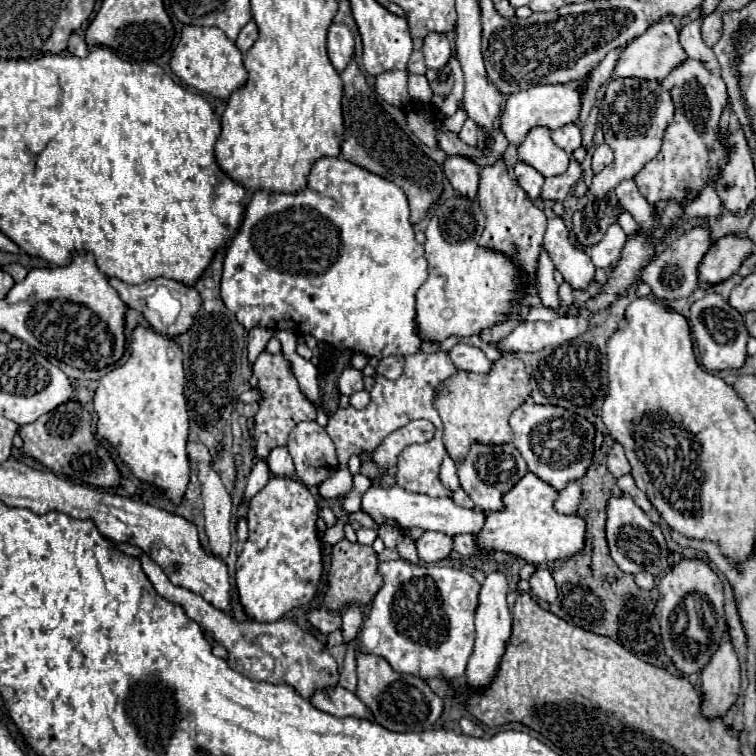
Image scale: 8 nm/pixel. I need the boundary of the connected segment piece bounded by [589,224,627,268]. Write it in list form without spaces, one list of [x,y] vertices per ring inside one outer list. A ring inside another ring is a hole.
[[[613,224],[607,230],[605,238],[589,250],[589,256],[591,256],[591,262],[595,264],[595,268],[609,268],[619,258],[625,238],[627,238],[627,234],[621,230],[621,226]]]

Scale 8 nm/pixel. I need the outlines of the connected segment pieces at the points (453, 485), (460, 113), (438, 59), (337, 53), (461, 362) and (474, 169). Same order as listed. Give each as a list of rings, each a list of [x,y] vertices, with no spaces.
[[[447,454],[443,458],[443,464],[441,464],[441,482],[451,488],[451,490],[457,490],[459,488],[459,478],[457,478],[457,468],[455,468],[455,460]]]
[[[457,110],[451,118],[445,120],[445,128],[451,130],[451,132],[455,132],[455,134],[459,134],[459,132],[461,132],[461,126],[463,126],[463,122],[465,122],[465,118],[467,118],[465,110]]]
[[[429,34],[423,44],[423,54],[425,54],[425,64],[427,68],[443,68],[449,64],[451,58],[451,46],[447,36],[443,34]]]
[[[331,24],[327,34],[329,60],[337,72],[343,72],[355,52],[355,38],[345,24]]]
[[[457,344],[449,350],[449,358],[459,370],[469,370],[469,372],[489,372],[491,362],[485,358],[483,350],[469,346],[469,344]]]
[[[447,156],[445,164],[443,164],[443,172],[445,172],[447,180],[451,182],[451,186],[467,198],[475,198],[475,194],[477,194],[479,170],[481,170],[481,166],[475,164],[467,156]]]

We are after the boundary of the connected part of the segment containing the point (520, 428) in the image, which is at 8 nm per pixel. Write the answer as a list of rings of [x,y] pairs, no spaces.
[[[525,402],[513,410],[509,424],[515,434],[513,444],[525,458],[529,472],[551,484],[555,490],[561,490],[567,482],[583,478],[593,456],[595,428],[589,420],[557,406],[539,406]]]

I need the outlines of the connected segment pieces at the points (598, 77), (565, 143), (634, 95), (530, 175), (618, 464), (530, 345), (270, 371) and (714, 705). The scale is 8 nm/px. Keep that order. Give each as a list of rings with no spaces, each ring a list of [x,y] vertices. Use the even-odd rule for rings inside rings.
[[[611,50],[611,52],[603,58],[603,62],[589,74],[589,80],[587,80],[587,84],[585,84],[581,114],[579,114],[579,120],[577,120],[579,128],[583,128],[583,124],[585,124],[587,118],[589,118],[589,110],[591,110],[593,104],[595,104],[595,96],[597,96],[599,86],[611,78],[613,68],[615,68],[615,62],[617,62],[617,58],[619,58],[619,52],[621,52],[621,50]]]
[[[567,124],[567,126],[561,126],[553,132],[553,142],[563,148],[565,152],[573,152],[581,146],[581,132],[577,128],[577,124]]]
[[[613,78],[607,84],[603,100],[603,120],[601,128],[605,134],[605,144],[615,152],[615,160],[593,178],[591,192],[595,198],[607,198],[607,192],[613,190],[621,180],[633,178],[649,160],[659,154],[659,144],[667,124],[671,124],[675,106],[671,94],[661,86],[659,80],[639,80],[639,78]]]
[[[517,162],[517,166],[515,166],[515,178],[517,178],[517,184],[527,192],[527,196],[531,200],[539,200],[541,198],[543,176],[535,168],[531,168],[531,166],[523,164],[523,162]]]
[[[617,442],[613,444],[613,448],[611,448],[609,456],[607,456],[607,468],[609,468],[609,472],[611,472],[615,478],[619,478],[619,476],[623,476],[623,474],[629,474],[629,470],[631,470],[631,466],[629,466],[625,454],[623,454],[621,444],[617,444]]]
[[[563,316],[553,322],[521,322],[507,338],[495,344],[501,352],[539,352],[581,336],[587,326],[589,322],[583,316]]]
[[[263,350],[253,364],[253,374],[259,378],[259,390],[263,392],[263,400],[259,404],[259,412],[255,416],[255,452],[259,458],[267,458],[271,448],[285,446],[289,432],[303,420],[315,420],[315,406],[303,396],[299,384],[295,380],[293,368],[289,360],[279,354],[269,354]]]
[[[721,642],[715,656],[711,656],[707,668],[701,674],[703,690],[703,716],[715,718],[725,716],[725,712],[735,704],[739,694],[739,658],[731,642]]]

